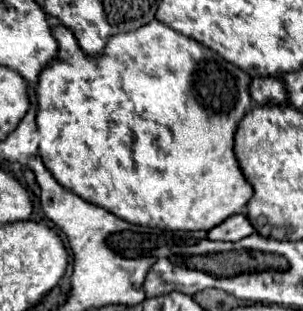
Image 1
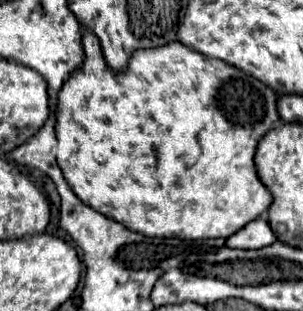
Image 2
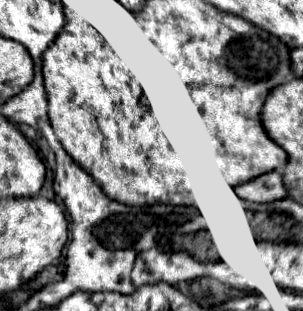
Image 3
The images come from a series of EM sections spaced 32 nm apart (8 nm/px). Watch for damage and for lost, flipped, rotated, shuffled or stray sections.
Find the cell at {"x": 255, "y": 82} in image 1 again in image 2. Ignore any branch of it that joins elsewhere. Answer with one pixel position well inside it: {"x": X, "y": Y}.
{"x": 292, "y": 109}

